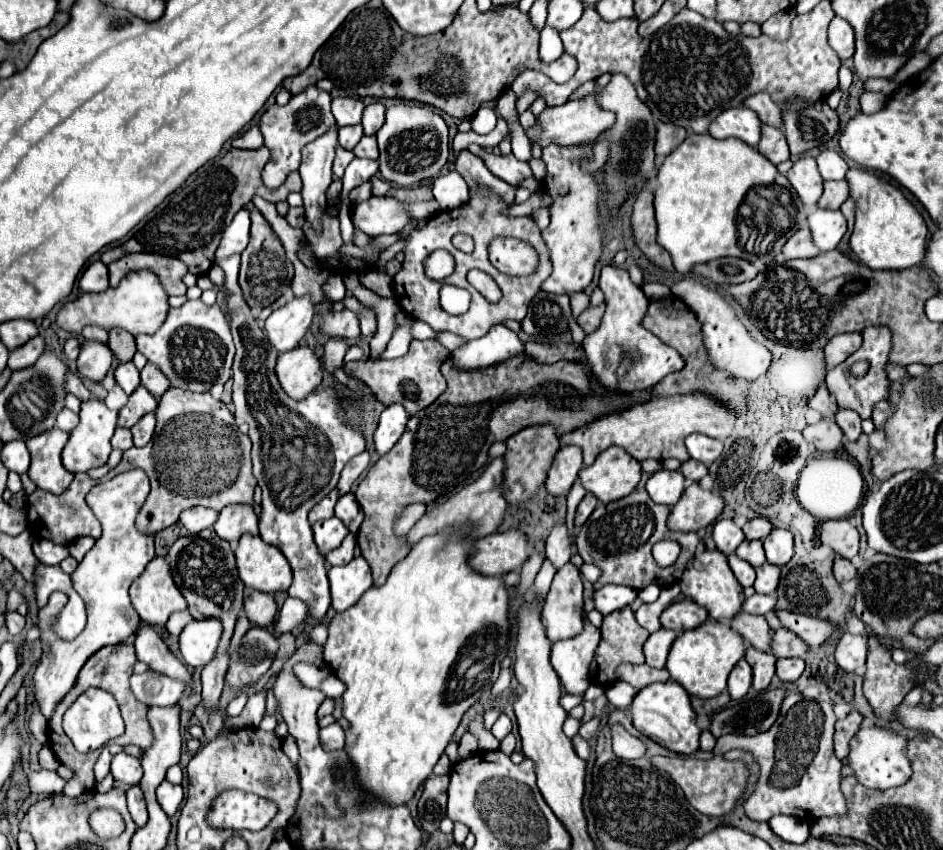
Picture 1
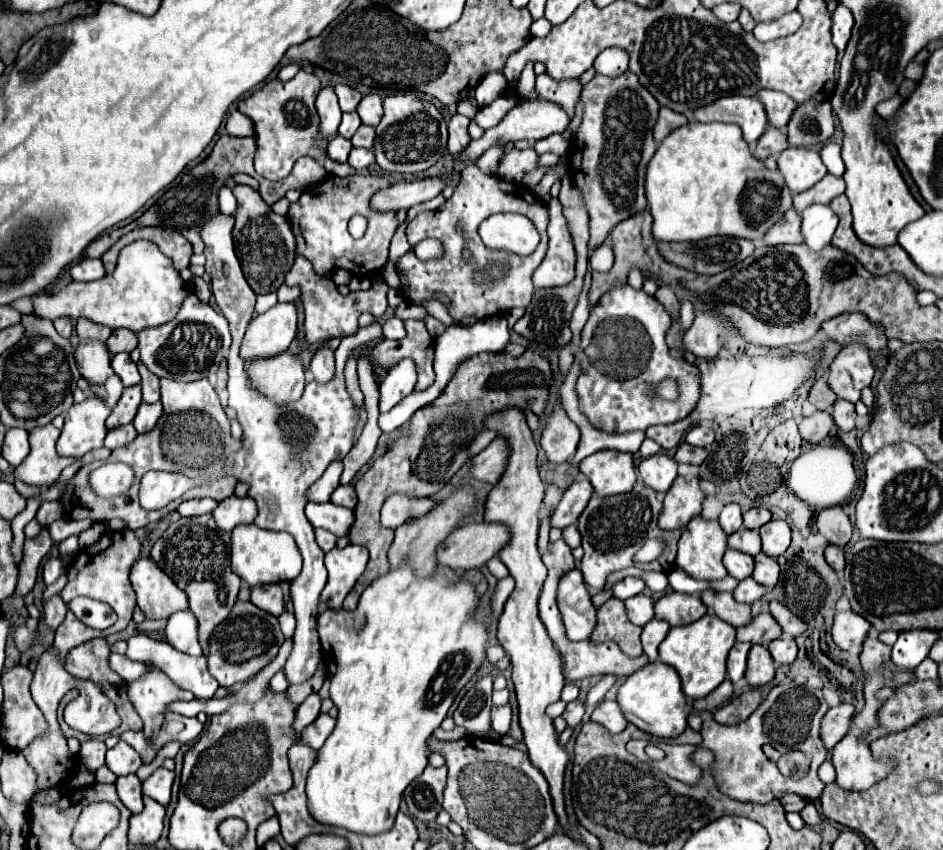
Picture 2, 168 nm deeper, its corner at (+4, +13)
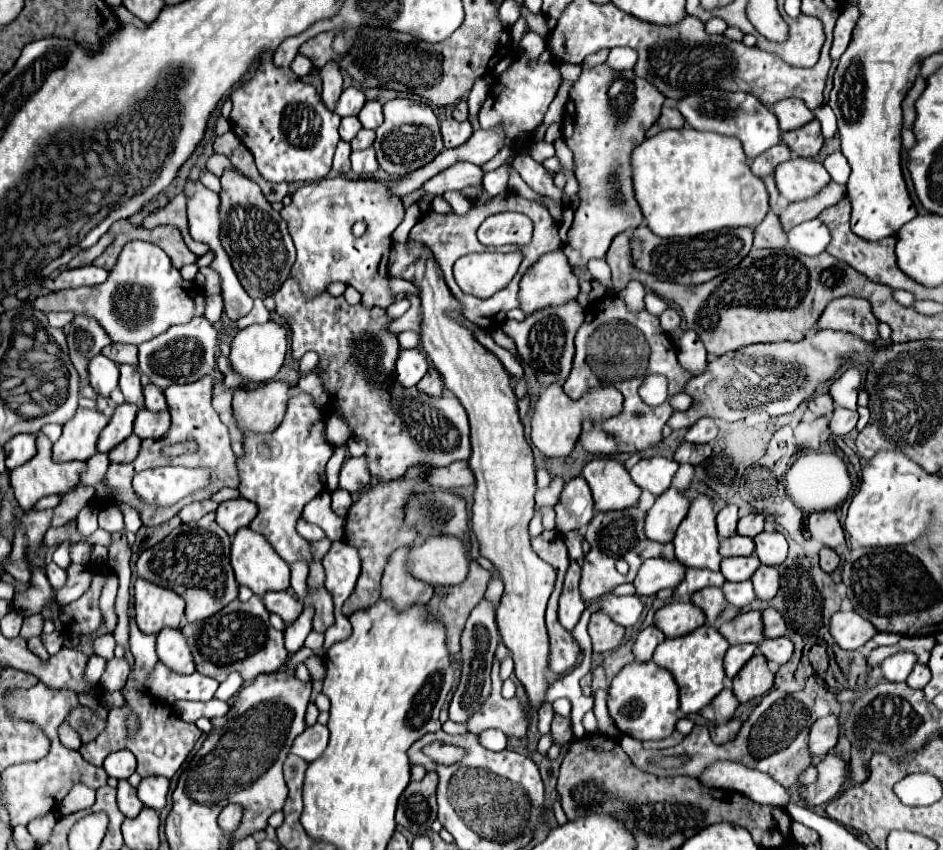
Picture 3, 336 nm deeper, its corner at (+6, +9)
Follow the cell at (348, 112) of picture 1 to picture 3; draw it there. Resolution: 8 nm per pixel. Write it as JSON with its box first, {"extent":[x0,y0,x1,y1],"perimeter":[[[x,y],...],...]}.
{"extent":[335,87,365,117],"perimeter":[[[347,87],[343,89],[339,101],[335,103],[335,113],[339,117],[349,117],[349,115],[359,115],[361,107],[365,105],[365,95],[359,87]]]}

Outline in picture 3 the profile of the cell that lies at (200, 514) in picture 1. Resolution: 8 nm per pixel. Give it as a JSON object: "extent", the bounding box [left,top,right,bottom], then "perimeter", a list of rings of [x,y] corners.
{"extent":[179,499,217,523],"perimeter":[[[205,499],[205,501],[197,501],[197,503],[191,503],[191,505],[185,505],[181,511],[179,511],[179,517],[183,523],[191,523],[191,521],[199,521],[203,515],[207,515],[209,511],[215,511],[217,509],[217,503],[211,501],[211,499]]]}

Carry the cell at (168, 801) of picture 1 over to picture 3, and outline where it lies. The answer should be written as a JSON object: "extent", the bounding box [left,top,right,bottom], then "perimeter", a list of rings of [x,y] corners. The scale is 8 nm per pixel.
{"extent":[137,777,169,813],"perimeter":[[[145,777],[137,787],[137,795],[145,807],[155,809],[157,813],[165,807],[165,797],[169,791],[169,779],[165,777]]]}

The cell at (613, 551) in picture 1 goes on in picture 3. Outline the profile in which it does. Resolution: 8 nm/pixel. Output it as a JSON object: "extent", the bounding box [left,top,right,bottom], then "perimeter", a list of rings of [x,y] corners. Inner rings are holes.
{"extent":[581,507,673,601],"perimeter":[[[629,507],[625,511],[607,511],[607,513],[595,513],[595,517],[589,521],[587,531],[585,531],[585,539],[591,545],[591,551],[585,557],[583,563],[583,571],[581,571],[581,597],[583,601],[595,601],[597,597],[611,593],[617,585],[621,583],[629,583],[635,579],[637,569],[641,567],[641,563],[649,557],[665,557],[665,559],[673,559],[673,543],[653,543],[651,539],[647,539],[645,531],[643,531],[643,521],[645,521],[645,513],[637,507]],[[617,559],[627,559],[629,561],[629,573],[621,575],[615,569]]]}

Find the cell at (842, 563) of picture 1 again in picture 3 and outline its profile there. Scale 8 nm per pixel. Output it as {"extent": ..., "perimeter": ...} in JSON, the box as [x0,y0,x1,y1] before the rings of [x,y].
{"extent":[821,547,839,573],"perimeter":[[[823,547],[823,549],[821,549],[821,567],[823,567],[827,573],[833,573],[833,571],[837,569],[837,565],[839,565],[839,555],[837,555],[833,549]]]}

